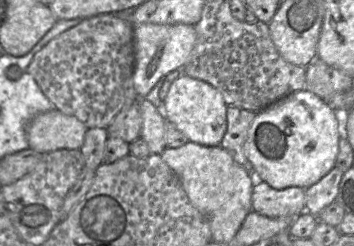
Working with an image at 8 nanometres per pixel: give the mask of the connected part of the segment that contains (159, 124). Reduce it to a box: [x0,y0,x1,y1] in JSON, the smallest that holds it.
[140,99,166,155]

